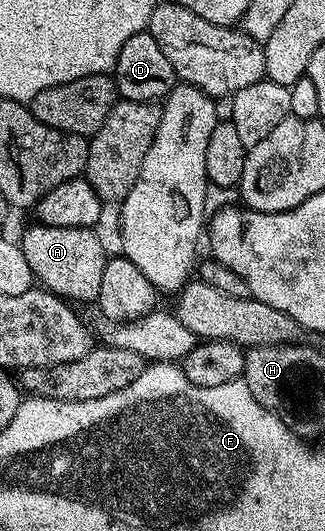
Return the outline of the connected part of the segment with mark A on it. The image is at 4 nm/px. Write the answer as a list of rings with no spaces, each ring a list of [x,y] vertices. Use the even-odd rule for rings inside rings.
[[[32,222],[18,236],[18,243],[22,254],[26,254],[26,262],[30,262],[30,270],[39,287],[65,301],[81,300],[91,305],[98,298],[98,290],[102,287],[102,270],[106,270],[106,262],[110,259],[109,253],[104,253],[104,244],[98,233],[90,228],[46,226]]]

